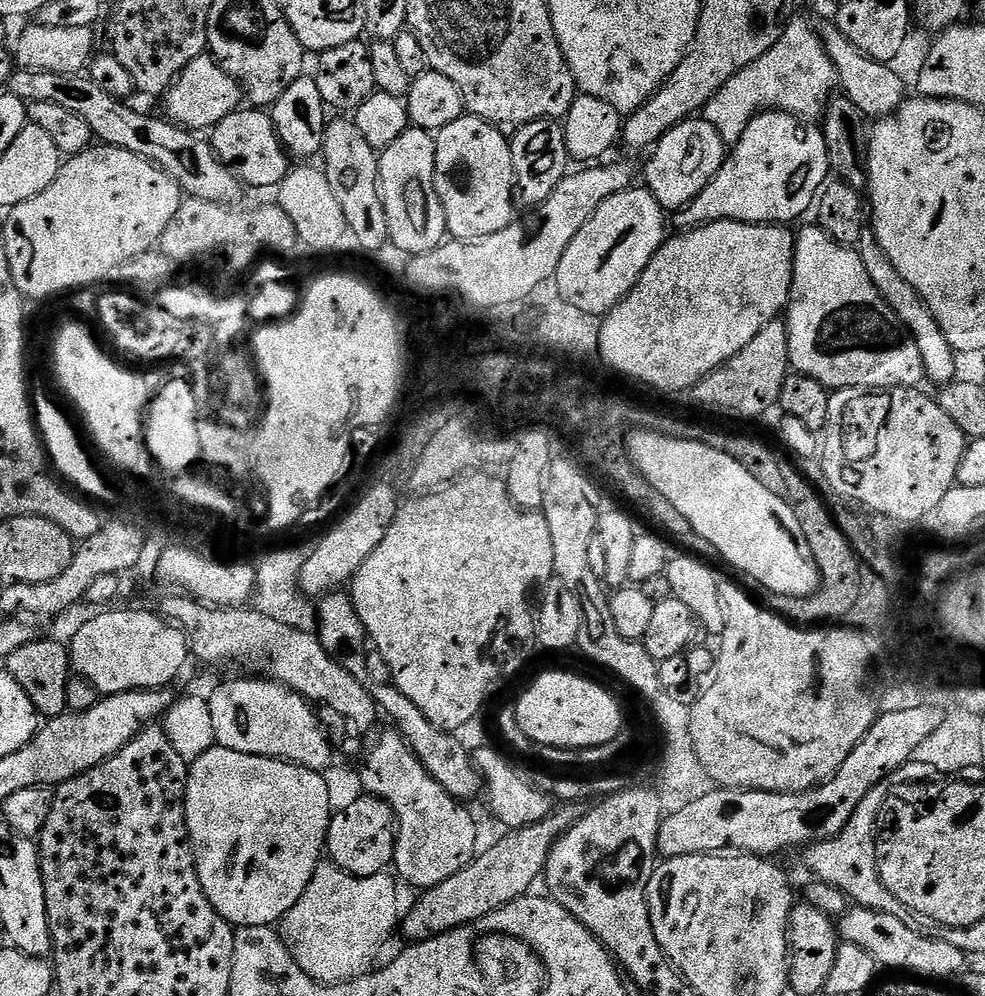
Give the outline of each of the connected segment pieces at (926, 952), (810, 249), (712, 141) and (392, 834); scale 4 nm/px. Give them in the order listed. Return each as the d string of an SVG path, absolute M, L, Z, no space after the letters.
M849 907L838 920L838 936L845 944L862 946L876 960L877 965L888 968L905 968L905 973L920 978L940 978L936 976L956 976L964 968L966 954L950 942L935 940L920 932L910 930L906 922L898 922L894 914L879 912L873 908Z
M813 226L804 228L795 233L796 249L794 250L794 262L792 263L792 289L788 295L788 307L786 309L786 323L788 325L788 362L799 375L814 378L818 383L829 390L842 388L920 388L925 383L926 377L922 366L922 353L918 351L918 342L912 337L907 326L900 321L898 314L890 310L890 306L878 294L874 282L870 282L870 274L866 274L866 266L862 262L859 251L847 244L840 244L830 234L826 234L823 228Z
M689 118L674 125L651 149L650 155L643 183L661 208L679 210L687 207L718 174L726 159L726 145L708 120Z
M360 794L357 800L350 801L341 812L339 809L333 815L326 852L331 863L350 875L372 876L385 871L396 854L396 815L392 807L376 796Z

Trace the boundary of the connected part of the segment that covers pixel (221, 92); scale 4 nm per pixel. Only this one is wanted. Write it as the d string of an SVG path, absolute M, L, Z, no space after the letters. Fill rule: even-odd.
M211 54L194 58L190 66L181 70L163 97L163 111L167 119L189 130L211 130L222 118L237 111L242 104L242 89L240 84L226 70L222 70L219 60Z

